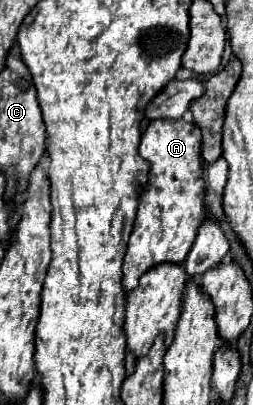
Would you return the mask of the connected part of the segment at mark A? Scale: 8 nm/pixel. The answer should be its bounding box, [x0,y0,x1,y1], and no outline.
[123,78,207,290]

